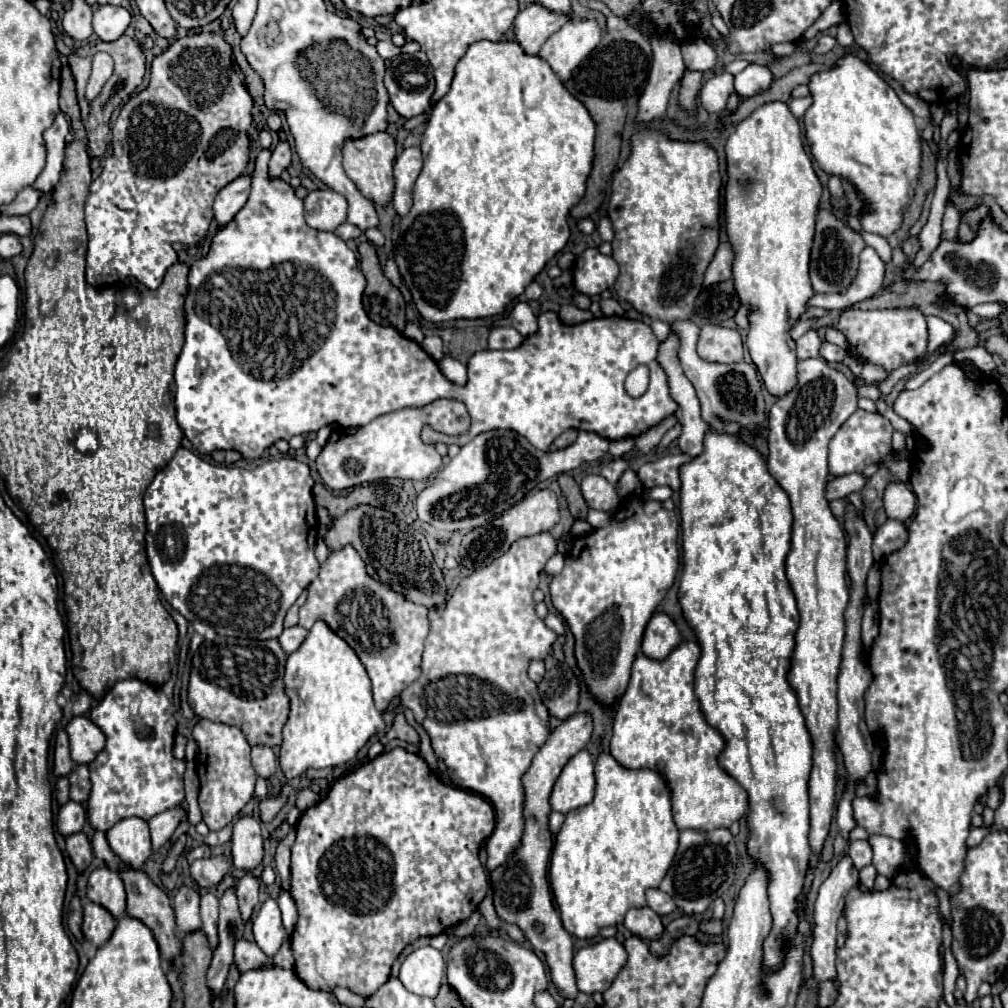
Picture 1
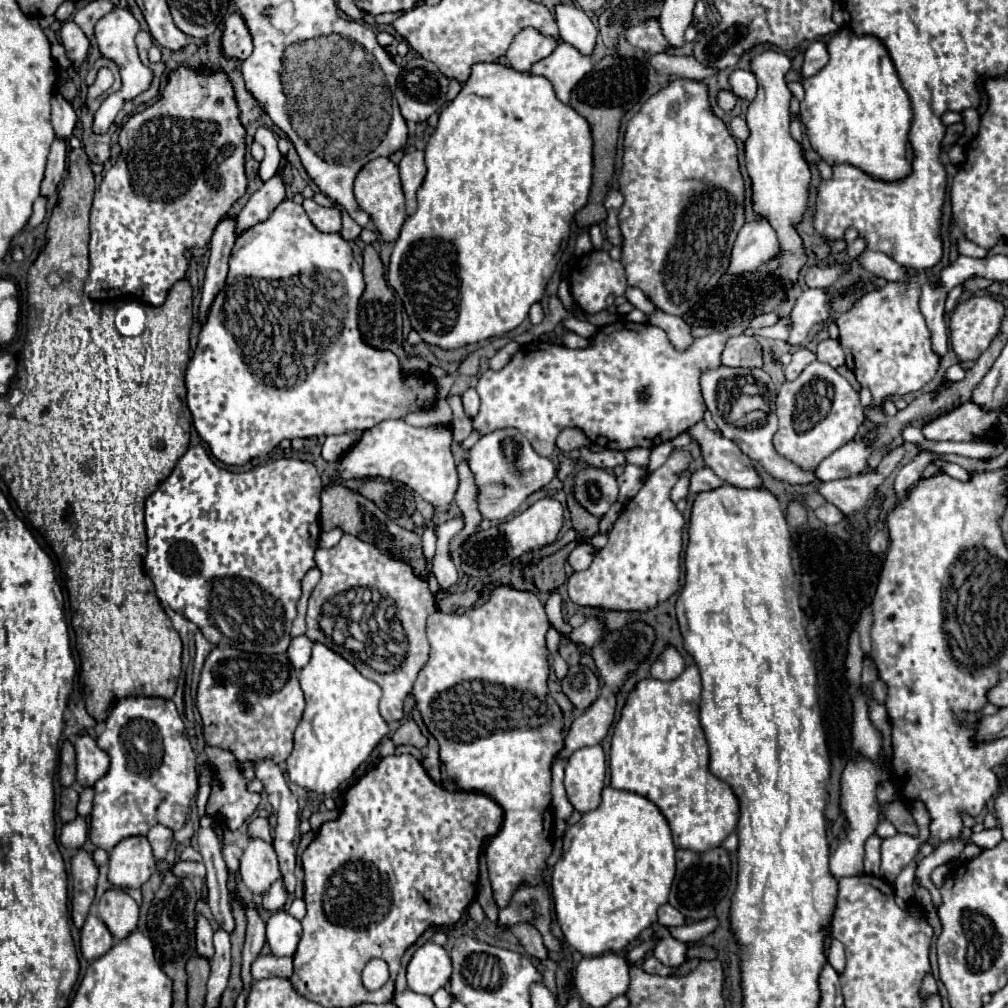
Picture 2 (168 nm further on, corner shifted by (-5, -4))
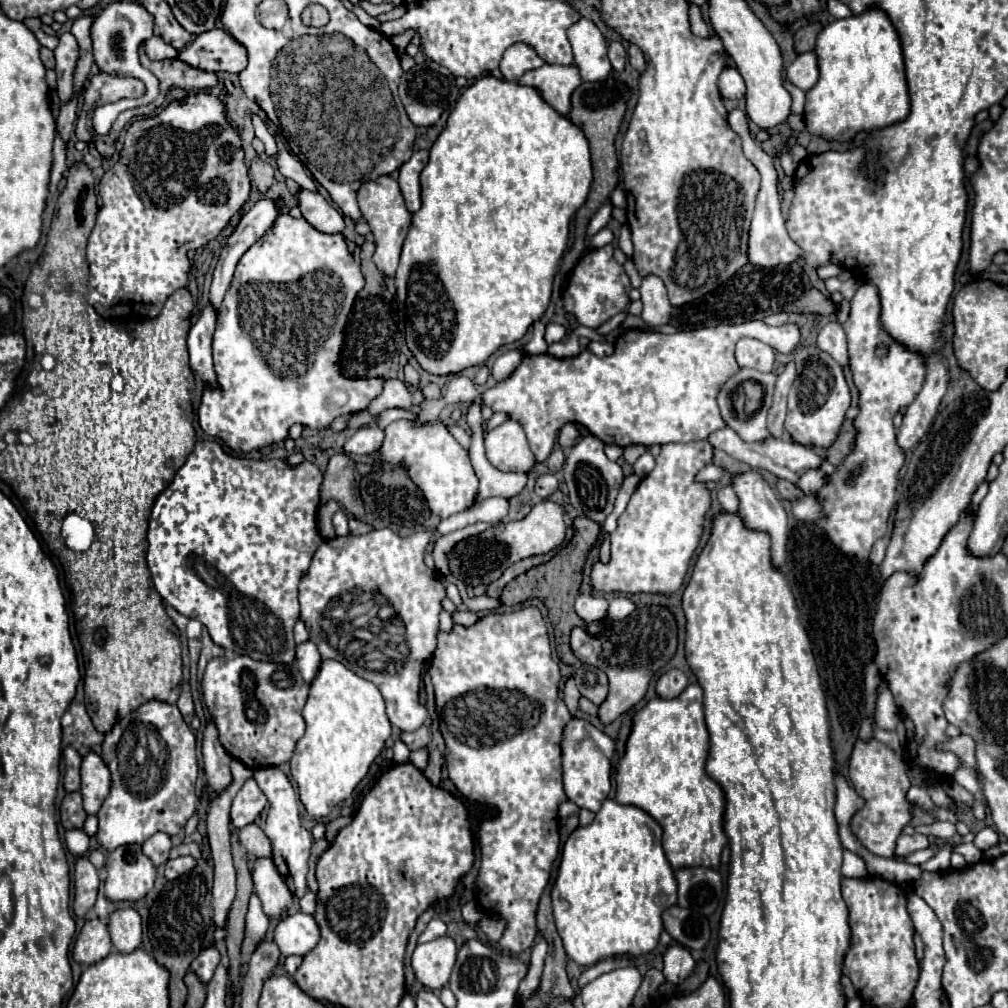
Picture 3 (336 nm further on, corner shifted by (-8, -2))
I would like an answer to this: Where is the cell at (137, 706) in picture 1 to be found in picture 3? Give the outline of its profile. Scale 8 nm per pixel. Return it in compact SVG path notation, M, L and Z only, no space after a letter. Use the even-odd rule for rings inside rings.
M150 700L138 710L120 718L112 730L104 736L102 758L112 772L112 790L102 802L98 812L98 844L112 852L124 844L142 844L156 832L166 832L170 836L178 834L186 820L196 812L196 794L194 782L198 776L198 758L196 758L196 738L190 726L184 722L178 706L168 702Z

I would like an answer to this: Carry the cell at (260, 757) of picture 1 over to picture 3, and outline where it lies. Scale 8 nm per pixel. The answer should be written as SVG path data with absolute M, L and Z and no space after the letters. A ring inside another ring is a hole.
M266 766L266 768L256 768L254 770L254 780L258 788L266 794L270 810L264 826L264 834L272 842L272 860L282 874L284 882L288 884L290 892L296 898L302 898L306 894L306 874L308 874L308 854L312 846L312 834L302 828L300 824L300 798L296 796L296 790L292 788L288 776L278 768L278 766Z

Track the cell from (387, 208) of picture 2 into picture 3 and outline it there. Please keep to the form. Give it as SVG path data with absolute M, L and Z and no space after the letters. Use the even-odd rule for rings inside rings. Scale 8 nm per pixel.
M378 176L376 180L362 182L362 186L358 190L358 204L360 204L362 216L366 218L370 230L374 234L374 240L376 240L374 262L386 276L394 276L398 258L400 258L400 250L402 250L402 242L408 234L410 218L412 218L412 214L406 210L398 180L392 176Z

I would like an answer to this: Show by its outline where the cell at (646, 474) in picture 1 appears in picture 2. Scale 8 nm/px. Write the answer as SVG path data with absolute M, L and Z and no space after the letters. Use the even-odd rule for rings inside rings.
M701 468L695 474L691 474L691 496L699 494L699 492L709 492L715 488L721 488L723 482L715 476L715 472L711 468Z

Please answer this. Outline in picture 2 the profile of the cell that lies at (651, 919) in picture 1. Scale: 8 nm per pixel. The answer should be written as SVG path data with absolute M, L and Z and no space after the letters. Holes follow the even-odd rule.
M655 924L657 932L661 936L657 948L653 950L653 956L663 962L665 966L681 966L687 960L687 946L679 940L675 940L663 926Z

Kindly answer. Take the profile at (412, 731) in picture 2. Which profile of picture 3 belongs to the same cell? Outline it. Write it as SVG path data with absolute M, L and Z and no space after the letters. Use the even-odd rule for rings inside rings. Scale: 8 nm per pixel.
M420 726L418 730L414 732L404 732L400 736L400 740L410 748L410 750L420 750L420 748L426 748L426 744L430 742L430 730L428 726Z

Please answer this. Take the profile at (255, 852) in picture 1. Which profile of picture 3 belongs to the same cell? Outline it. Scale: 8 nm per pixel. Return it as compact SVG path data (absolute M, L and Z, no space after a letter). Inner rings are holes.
M256 858L252 868L254 892L262 900L264 912L270 918L280 918L292 902L292 894L278 874L272 858Z

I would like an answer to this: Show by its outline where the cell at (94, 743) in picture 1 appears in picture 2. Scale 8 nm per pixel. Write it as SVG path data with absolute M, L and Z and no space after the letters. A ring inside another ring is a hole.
M85 734L75 740L77 752L77 784L85 788L93 788L99 776L107 774L109 756L97 746L97 742Z

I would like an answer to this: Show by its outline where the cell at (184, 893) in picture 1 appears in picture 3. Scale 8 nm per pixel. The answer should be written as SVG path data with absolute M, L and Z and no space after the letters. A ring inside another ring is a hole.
M208 946L206 950L202 950L198 954L198 958L190 964L190 970L194 970L198 974L198 978L202 978L202 982L210 982L216 966L220 962L220 952L216 950L216 946Z

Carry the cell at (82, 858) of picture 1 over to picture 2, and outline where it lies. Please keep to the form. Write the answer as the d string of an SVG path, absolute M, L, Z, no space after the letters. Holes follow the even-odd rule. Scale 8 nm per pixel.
M79 850L73 856L71 876L73 876L71 918L73 918L73 924L81 928L91 908L91 902L95 898L95 886L97 886L97 864L85 850Z

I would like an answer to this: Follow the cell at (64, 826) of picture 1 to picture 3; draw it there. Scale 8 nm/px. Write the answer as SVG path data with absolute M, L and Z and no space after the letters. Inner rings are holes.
M66 830L64 840L66 840L66 848L68 848L74 856L84 856L84 854L88 852L90 836L88 836L84 830Z

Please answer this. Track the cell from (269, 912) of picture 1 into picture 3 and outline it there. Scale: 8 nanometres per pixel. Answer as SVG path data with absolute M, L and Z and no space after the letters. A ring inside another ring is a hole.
M296 912L276 922L274 938L282 956L292 956L292 954L304 956L316 946L320 938L320 930L310 914Z

